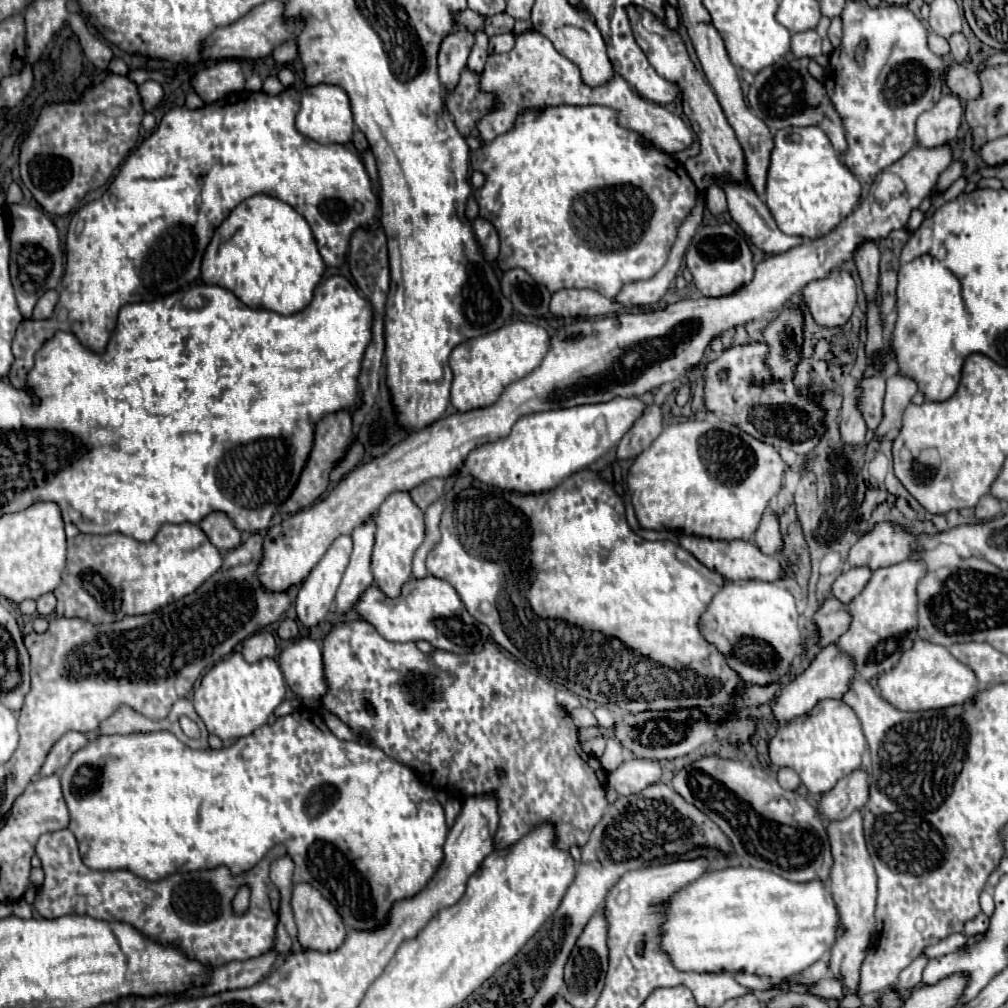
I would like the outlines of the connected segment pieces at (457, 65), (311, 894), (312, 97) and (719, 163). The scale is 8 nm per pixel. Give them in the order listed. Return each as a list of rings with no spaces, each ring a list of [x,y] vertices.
[[[457,29],[443,37],[439,47],[439,79],[445,87],[455,87],[461,69],[473,47],[473,33],[467,29]]]
[[[309,883],[293,889],[293,913],[299,927],[299,943],[313,951],[335,951],[347,937],[345,923],[335,907]]]
[[[315,85],[307,87],[301,93],[301,109],[295,117],[295,127],[305,137],[317,141],[317,143],[349,143],[353,135],[353,115],[349,107],[347,93],[337,85]]]
[[[629,5],[627,15],[631,21],[635,41],[647,55],[649,63],[655,67],[655,71],[661,77],[675,83],[683,93],[683,111],[701,143],[701,153],[697,157],[691,157],[685,161],[685,169],[689,171],[693,183],[697,187],[701,187],[701,183],[711,183],[713,179],[709,179],[709,175],[733,175],[733,179],[745,179],[743,149],[741,149],[731,125],[727,123],[711,85],[707,83],[703,73],[699,73],[697,67],[693,65],[681,33],[677,29],[671,29],[663,19],[655,17],[651,11],[647,11],[643,7]]]

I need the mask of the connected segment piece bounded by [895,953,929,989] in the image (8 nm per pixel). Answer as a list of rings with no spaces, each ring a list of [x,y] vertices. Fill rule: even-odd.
[[[925,953],[919,955],[905,971],[901,971],[895,987],[901,987],[901,989],[911,989],[911,987],[915,987],[915,985],[921,981],[921,975],[923,975],[923,969],[927,967],[927,963],[929,963],[929,957],[927,957]]]

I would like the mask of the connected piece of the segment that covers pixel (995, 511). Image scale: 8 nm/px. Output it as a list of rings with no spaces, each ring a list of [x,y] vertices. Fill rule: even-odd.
[[[993,495],[981,497],[981,503],[977,503],[977,507],[975,507],[975,515],[977,515],[977,519],[981,519],[981,521],[993,519],[993,517],[999,515],[999,513],[1001,513],[1001,501],[999,501],[997,497],[993,497]]]

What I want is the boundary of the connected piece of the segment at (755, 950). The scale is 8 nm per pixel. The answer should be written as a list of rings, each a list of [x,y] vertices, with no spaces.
[[[737,865],[709,871],[669,903],[665,951],[679,971],[747,971],[779,981],[823,959],[835,945],[837,931],[839,913],[823,881],[795,883],[773,871]]]

